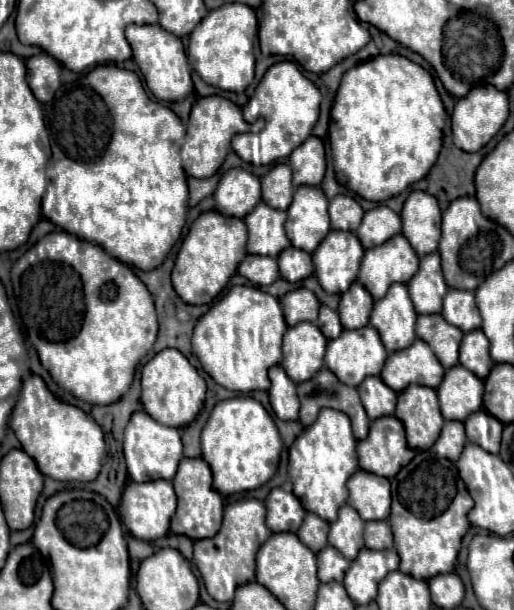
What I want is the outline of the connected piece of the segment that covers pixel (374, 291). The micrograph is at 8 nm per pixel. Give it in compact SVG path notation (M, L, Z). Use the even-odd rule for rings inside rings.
M399 233L389 243L365 251L359 271L359 283L373 295L373 299L385 297L391 283L409 283L417 273L419 257L409 241Z

